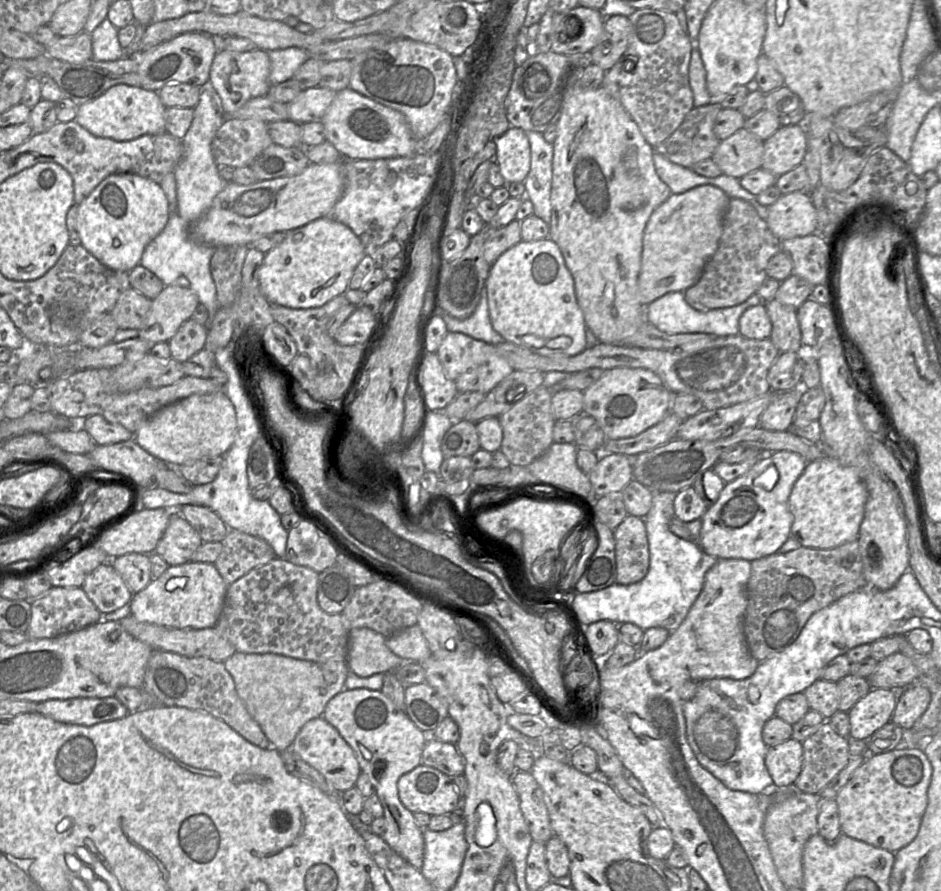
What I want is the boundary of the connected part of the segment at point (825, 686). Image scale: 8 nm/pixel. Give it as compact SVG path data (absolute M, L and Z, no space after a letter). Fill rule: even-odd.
M818 679L803 693L810 709L820 713L826 721L838 711L839 690L836 682Z

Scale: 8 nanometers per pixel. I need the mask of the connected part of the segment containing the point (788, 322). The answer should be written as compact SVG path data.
M773 299L765 303L772 322L770 340L780 351L803 353L802 333L797 310Z

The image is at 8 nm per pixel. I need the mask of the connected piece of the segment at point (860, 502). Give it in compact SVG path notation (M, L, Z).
M827 456L808 462L789 497L789 510L794 517L791 537L796 539L801 546L815 549L833 549L844 543L858 540L867 499L866 486L856 468L843 466L837 459Z

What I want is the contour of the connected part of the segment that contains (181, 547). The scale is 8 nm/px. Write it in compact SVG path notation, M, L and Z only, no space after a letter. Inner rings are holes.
M172 512L154 553L160 555L169 566L181 565L191 561L202 543L199 533L178 512Z

